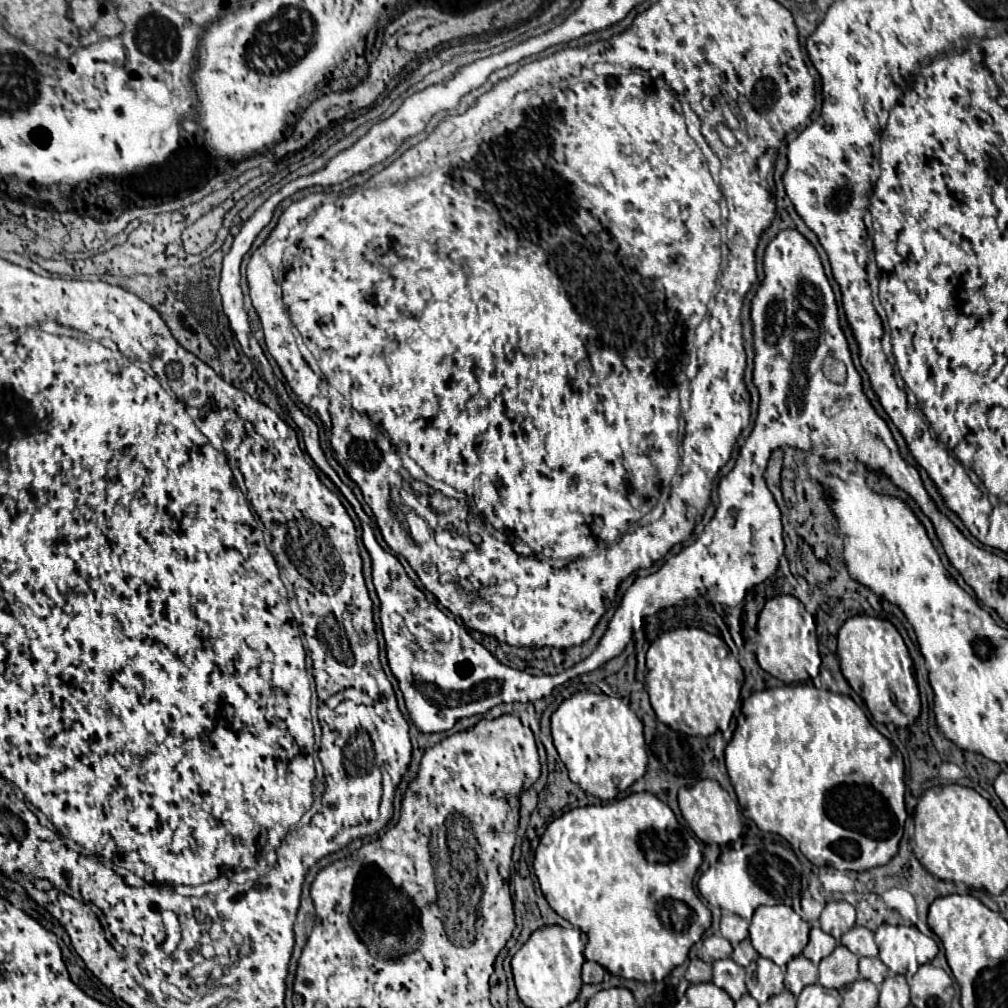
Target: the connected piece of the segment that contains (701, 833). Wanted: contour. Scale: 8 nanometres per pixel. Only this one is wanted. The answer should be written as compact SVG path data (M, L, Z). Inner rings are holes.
M699 780L691 788L681 788L679 790L679 808L681 808L681 814L683 814L685 822L689 824L689 828L705 844L715 842L715 844L723 846L723 844L737 840L743 832L739 808L737 808L735 800L729 796L729 792L719 786L717 780Z

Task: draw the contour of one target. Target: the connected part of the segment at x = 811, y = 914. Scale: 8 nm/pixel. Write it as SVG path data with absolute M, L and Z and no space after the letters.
M803 898L801 900L801 908L803 908L803 914L805 914L805 920L809 922L809 924L817 924L817 920L819 920L819 914L821 914L821 910L823 910L823 904L819 904L819 902L815 902L813 898Z

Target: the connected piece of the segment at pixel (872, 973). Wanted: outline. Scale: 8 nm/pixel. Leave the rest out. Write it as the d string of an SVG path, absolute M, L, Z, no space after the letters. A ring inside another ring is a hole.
M859 958L859 974L861 978L871 980L879 986L887 978L889 968L885 968L885 964L879 958Z

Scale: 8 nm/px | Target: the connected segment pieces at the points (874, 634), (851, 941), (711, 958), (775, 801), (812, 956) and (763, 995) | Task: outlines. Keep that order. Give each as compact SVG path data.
M861 614L849 618L841 626L837 640L837 658L841 664L841 672L851 684L851 688L863 698L873 720L895 726L913 724L921 712L919 688L911 668L907 646L897 628L887 620Z
M853 926L841 938L841 944L849 948L855 956L877 956L877 944L873 940L873 932L865 926Z
M707 936L699 948L699 958L705 962L715 962L721 958L729 958L733 952L729 940L725 940L723 936Z
M804 682L753 692L749 698L743 700L740 710L740 715L736 718L737 726L733 732L733 738L729 740L729 744L725 748L725 766L727 766L729 780L735 788L735 794L737 794L737 800L739 800L739 806L741 806L741 812L745 818L753 820L759 830L783 836L793 848L801 850L801 854L815 866L833 866L837 870L865 872L869 868L887 864L897 854L897 846L903 836L903 826L905 826L905 818L907 818L905 800L903 800L903 794L905 794L903 756L891 740L887 740L881 732L877 732L873 728L873 724L865 716L863 708L851 696L835 694L829 690L819 690L811 682Z
M813 926L809 932L809 944L805 946L803 956L809 958L813 964L819 964L821 958L829 956L835 946L837 946L837 940L833 940L833 936L829 936L827 932L821 932L819 926Z
M757 958L747 966L747 990L759 1004L763 1004L783 990L783 970L767 958Z

